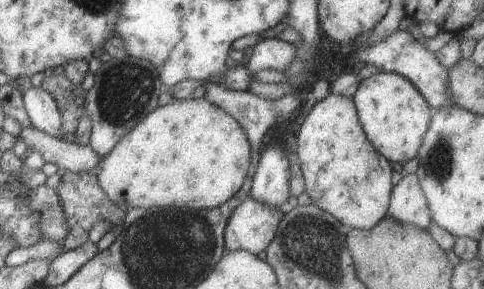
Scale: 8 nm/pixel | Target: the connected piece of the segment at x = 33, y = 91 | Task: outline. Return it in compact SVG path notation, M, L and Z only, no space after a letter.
M31 87L24 90L21 98L31 125L60 140L64 134L61 128L61 111L52 94L42 87Z

